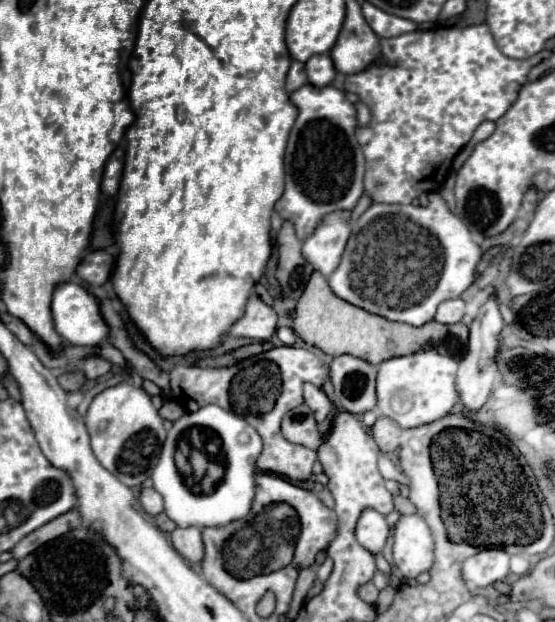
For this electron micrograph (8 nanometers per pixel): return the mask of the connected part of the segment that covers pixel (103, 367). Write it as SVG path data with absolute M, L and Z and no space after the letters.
M92 357L92 359L86 359L86 361L84 361L82 371L84 371L86 379L96 379L96 377L108 373L110 367L112 367L110 361L106 361L106 359L102 359L102 357Z

